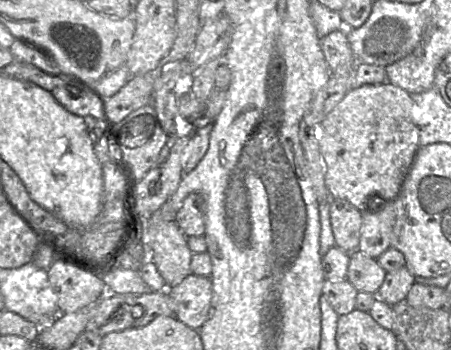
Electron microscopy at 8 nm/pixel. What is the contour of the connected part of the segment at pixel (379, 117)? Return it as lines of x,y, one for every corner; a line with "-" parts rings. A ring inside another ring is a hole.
387,81
350,90
327,114
317,128
316,140
332,199
345,200
364,212
372,195
389,202
397,198
421,146
411,120
412,105
408,92

